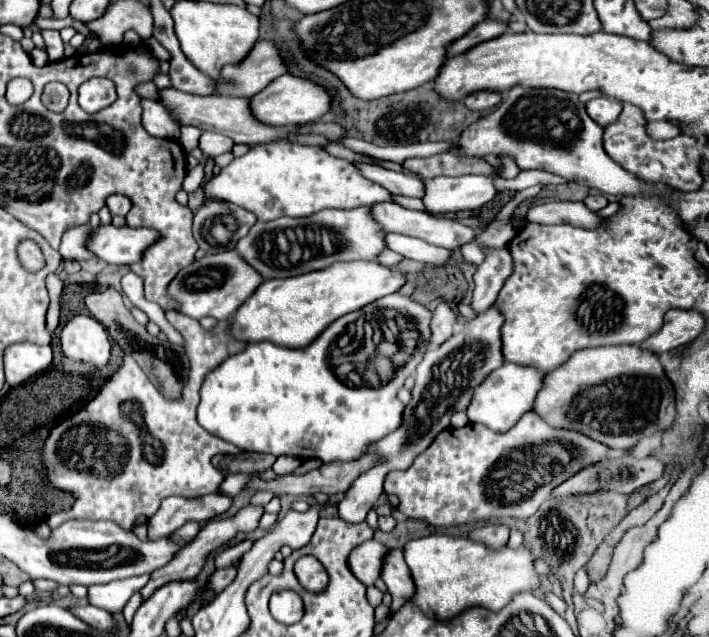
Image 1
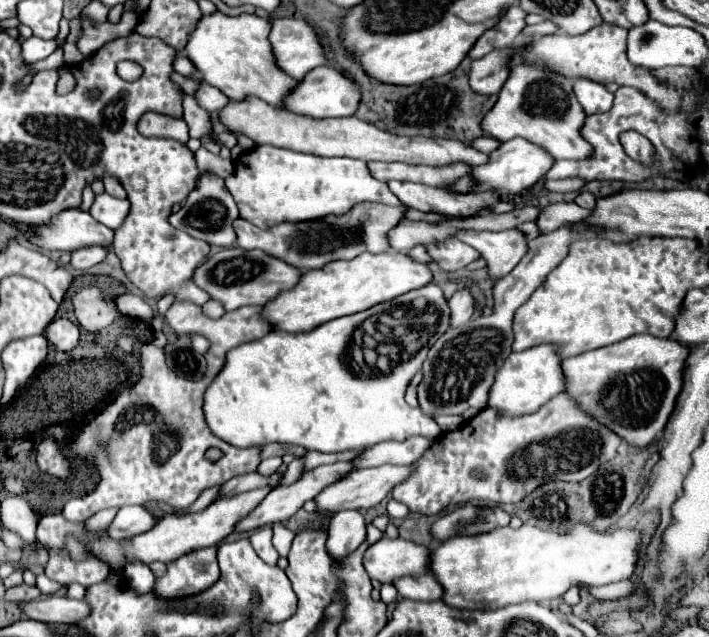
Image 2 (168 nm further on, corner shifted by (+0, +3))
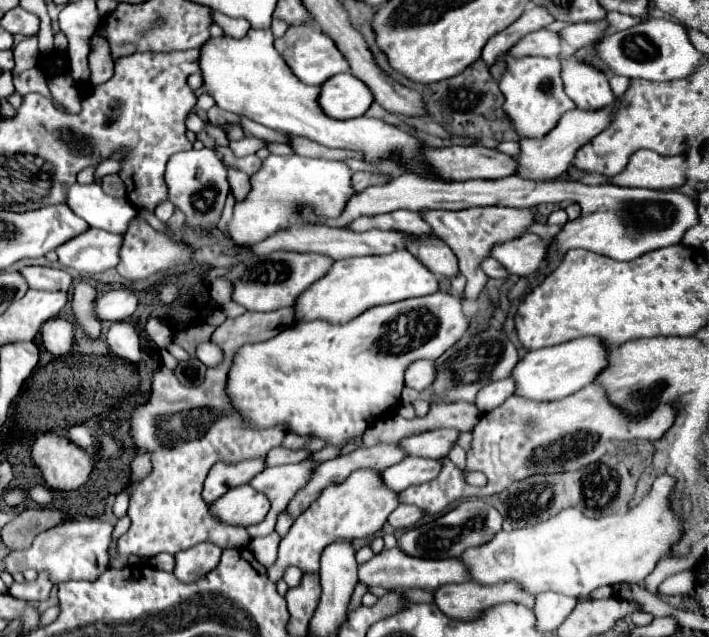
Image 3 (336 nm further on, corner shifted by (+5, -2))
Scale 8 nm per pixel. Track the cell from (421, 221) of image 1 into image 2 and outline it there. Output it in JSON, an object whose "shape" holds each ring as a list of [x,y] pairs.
{"shape":[[[520,230],[502,232],[472,232],[456,234],[458,240],[474,246],[488,264],[488,272],[494,280],[506,276],[528,252],[528,242]]]}

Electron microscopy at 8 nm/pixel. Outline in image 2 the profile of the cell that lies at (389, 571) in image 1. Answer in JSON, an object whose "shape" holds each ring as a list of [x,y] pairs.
{"shape":[[[432,576],[398,578],[394,586],[398,588],[398,594],[402,598],[410,598],[410,600],[442,600],[444,596],[442,584]]]}

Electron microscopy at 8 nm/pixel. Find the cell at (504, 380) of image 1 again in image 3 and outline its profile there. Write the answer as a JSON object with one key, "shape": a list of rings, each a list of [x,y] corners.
{"shape":[[[579,337],[561,345],[529,351],[525,353],[525,357],[517,361],[517,365],[511,371],[511,379],[515,381],[513,395],[521,395],[523,399],[535,399],[537,403],[563,399],[565,395],[575,393],[581,387],[593,383],[597,371],[601,371],[607,365],[607,353],[609,351],[595,337]]]}

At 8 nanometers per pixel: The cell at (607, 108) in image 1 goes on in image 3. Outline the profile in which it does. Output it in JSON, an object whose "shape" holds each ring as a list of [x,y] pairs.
{"shape":[[[577,59],[561,61],[561,77],[565,83],[565,93],[569,99],[583,111],[597,111],[605,109],[613,103],[615,95],[611,93],[609,79],[595,67],[587,63],[579,63]]]}

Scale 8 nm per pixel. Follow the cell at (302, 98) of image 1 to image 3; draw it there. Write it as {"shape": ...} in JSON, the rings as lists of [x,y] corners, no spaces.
{"shape":[[[339,73],[321,85],[317,103],[331,119],[353,119],[369,109],[373,95],[367,85],[351,73]]]}

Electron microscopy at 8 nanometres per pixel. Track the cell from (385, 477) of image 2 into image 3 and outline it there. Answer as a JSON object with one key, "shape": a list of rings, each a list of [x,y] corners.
{"shape":[[[405,457],[401,463],[381,471],[385,487],[393,493],[401,493],[411,485],[421,485],[435,479],[441,471],[441,463],[423,457]]]}

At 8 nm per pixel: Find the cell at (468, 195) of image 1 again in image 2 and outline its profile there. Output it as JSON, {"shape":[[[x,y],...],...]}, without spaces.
{"shape":[[[514,138],[504,142],[498,150],[490,154],[490,162],[486,166],[476,166],[474,176],[478,178],[478,192],[510,192],[516,194],[546,176],[546,172],[554,166],[554,158],[538,144],[532,144],[524,138]]]}

